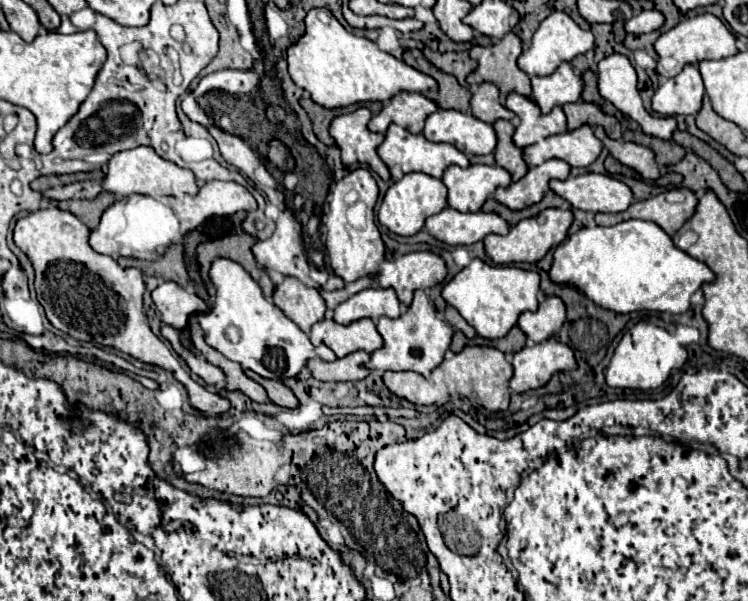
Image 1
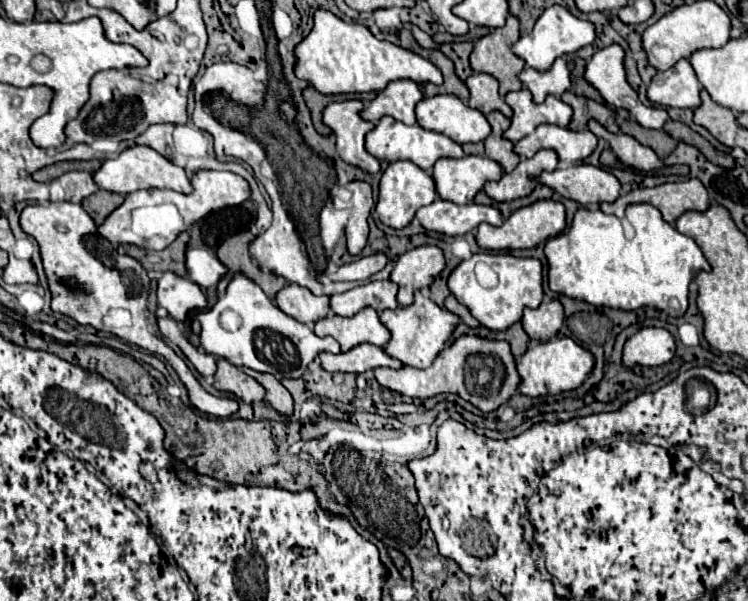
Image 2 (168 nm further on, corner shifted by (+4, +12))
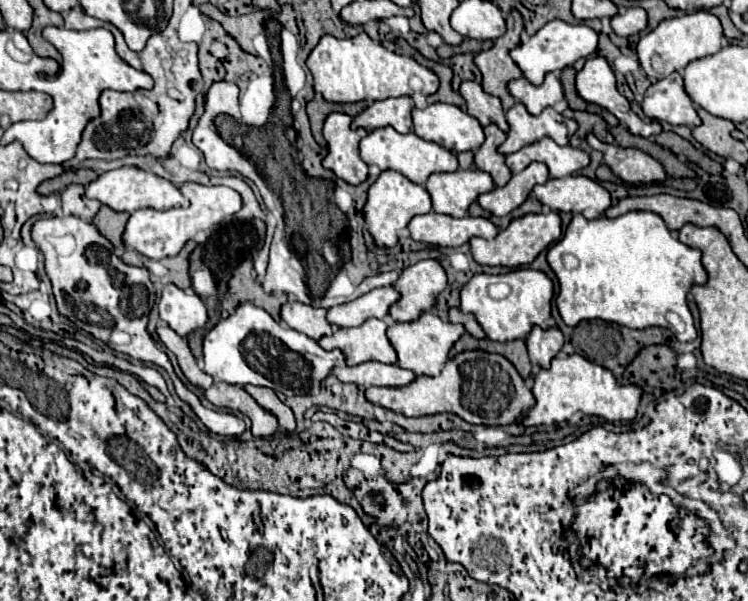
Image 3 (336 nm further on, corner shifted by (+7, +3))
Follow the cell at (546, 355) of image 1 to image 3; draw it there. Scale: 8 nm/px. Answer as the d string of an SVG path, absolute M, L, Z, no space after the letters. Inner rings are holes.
M581 355L553 357L549 369L539 369L533 377L535 405L527 411L523 425L549 425L571 419L573 413L583 411L587 415L597 415L607 421L633 419L639 407L641 389L635 385L619 385L613 373L601 365L593 365Z

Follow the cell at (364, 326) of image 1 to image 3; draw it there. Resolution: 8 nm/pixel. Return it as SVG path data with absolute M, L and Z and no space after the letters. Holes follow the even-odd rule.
M367 319L359 327L335 329L333 335L325 335L317 343L323 349L341 349L347 365L359 365L363 361L395 363L397 353L385 335L385 329L385 321Z

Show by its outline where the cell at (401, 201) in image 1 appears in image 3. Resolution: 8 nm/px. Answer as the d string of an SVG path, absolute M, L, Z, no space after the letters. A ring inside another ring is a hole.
M383 171L379 179L369 187L369 197L365 205L365 223L369 227L369 233L373 235L377 245L393 247L397 243L399 231L409 225L409 221L419 213L429 213L431 207L431 195L423 185L417 185L409 181L399 171Z

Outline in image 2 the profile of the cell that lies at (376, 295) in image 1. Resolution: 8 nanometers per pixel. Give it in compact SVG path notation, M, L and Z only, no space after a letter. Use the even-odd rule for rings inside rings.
M380 280L380 282L368 282L358 288L352 288L342 294L330 296L330 308L338 316L354 316L362 308L370 306L376 312L382 310L394 310L396 308L396 292L398 286L392 280Z

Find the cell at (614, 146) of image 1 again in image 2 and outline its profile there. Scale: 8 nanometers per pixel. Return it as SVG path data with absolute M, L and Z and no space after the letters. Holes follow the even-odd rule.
M590 120L588 122L588 130L598 136L598 138L604 138L612 152L618 156L618 160L634 170L640 170L640 172L650 172L650 170L658 170L662 168L662 160L656 156L656 152L652 152L652 148L648 146L642 146L636 138L628 136L628 134L612 134L608 132L600 122L596 120Z

